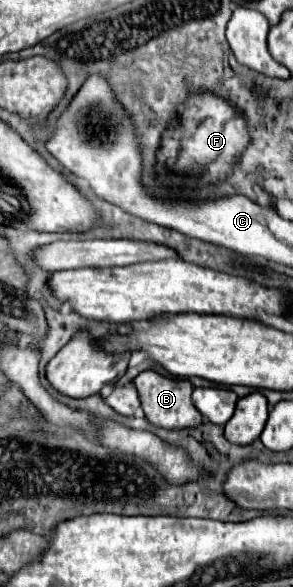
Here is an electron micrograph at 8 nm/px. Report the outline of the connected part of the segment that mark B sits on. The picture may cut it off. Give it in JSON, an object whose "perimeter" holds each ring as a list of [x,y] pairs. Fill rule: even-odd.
{"perimeter":[[[143,371],[135,377],[135,387],[139,391],[141,407],[145,411],[145,417],[149,423],[163,427],[163,429],[189,429],[197,427],[203,421],[203,415],[197,411],[197,407],[191,401],[193,385],[189,381],[181,379],[169,379],[165,375],[159,375],[155,371]]]}

